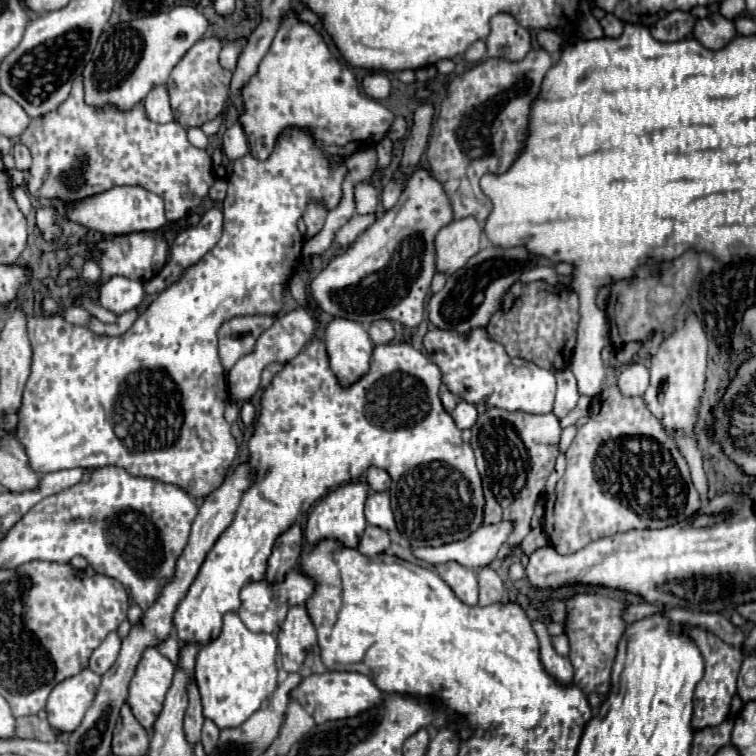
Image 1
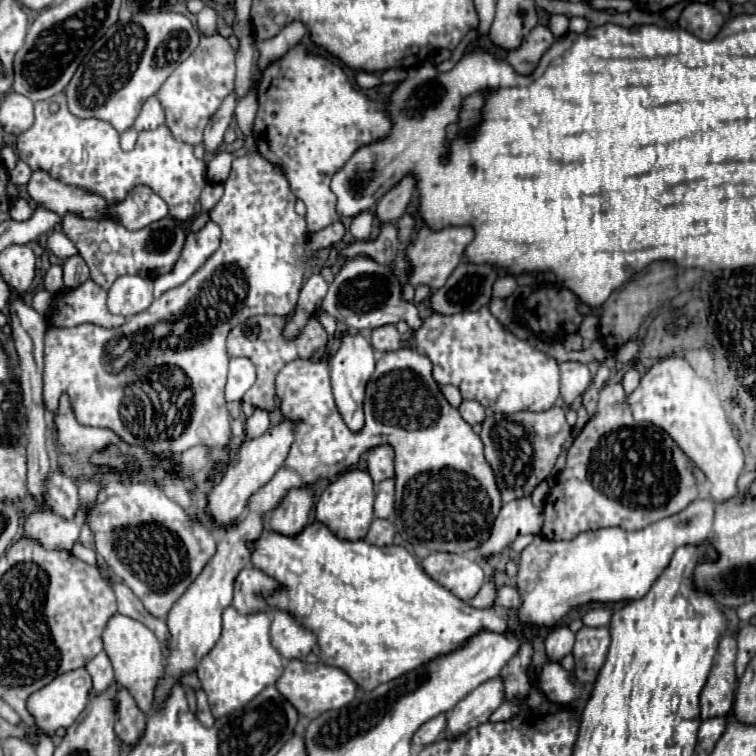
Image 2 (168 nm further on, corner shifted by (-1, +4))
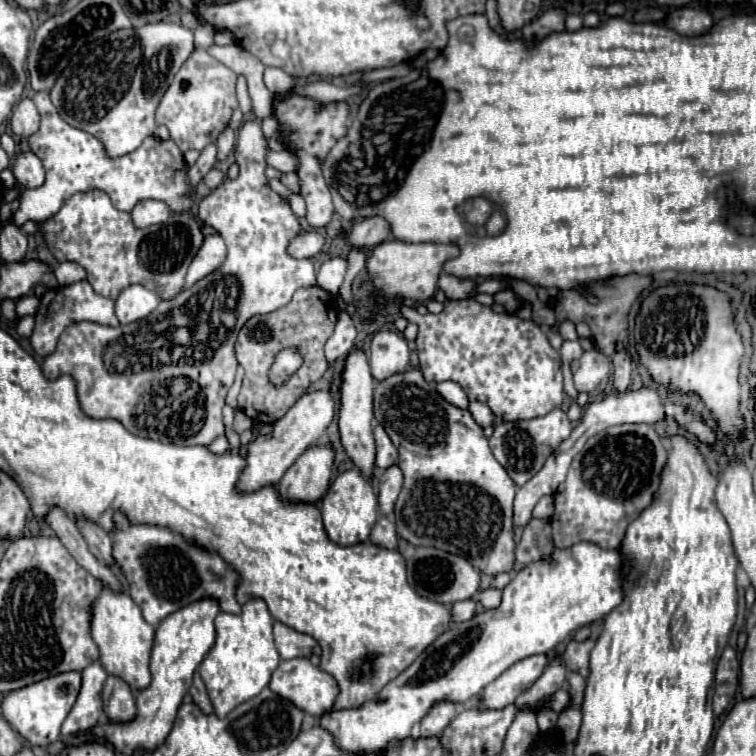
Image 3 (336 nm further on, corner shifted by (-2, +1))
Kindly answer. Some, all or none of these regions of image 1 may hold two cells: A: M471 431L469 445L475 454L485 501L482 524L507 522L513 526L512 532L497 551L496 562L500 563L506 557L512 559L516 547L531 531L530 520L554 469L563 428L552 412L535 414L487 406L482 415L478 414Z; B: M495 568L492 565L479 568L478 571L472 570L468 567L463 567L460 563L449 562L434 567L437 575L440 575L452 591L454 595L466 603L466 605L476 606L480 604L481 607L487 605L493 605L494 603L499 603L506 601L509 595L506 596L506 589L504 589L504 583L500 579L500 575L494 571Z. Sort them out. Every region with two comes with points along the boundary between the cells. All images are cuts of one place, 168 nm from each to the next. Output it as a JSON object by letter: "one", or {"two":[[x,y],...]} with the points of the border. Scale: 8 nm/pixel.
{"A":"one","B":{"two":[[477,571],[478,587],[479,603]]}}

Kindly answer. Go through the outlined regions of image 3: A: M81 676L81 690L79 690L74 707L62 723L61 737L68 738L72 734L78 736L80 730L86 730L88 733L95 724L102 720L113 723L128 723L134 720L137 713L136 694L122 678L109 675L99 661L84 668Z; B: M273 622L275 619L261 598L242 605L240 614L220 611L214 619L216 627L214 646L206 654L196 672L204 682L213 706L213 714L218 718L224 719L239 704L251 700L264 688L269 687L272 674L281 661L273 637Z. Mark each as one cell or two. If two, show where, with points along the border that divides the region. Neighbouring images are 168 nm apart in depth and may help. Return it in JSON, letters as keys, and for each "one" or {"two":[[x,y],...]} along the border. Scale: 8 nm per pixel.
{"A":{"two":[[108,674],[101,689],[104,719]]},"B":"one"}

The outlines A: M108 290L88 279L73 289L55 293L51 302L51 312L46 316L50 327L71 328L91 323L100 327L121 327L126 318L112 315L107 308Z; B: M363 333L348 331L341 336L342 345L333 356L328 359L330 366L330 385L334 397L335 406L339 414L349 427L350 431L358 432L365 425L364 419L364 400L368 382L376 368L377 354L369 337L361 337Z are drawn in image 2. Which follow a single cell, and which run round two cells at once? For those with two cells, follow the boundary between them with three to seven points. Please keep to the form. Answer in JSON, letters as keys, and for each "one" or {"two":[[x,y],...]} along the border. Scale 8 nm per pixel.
{"A":"one","B":"one"}

